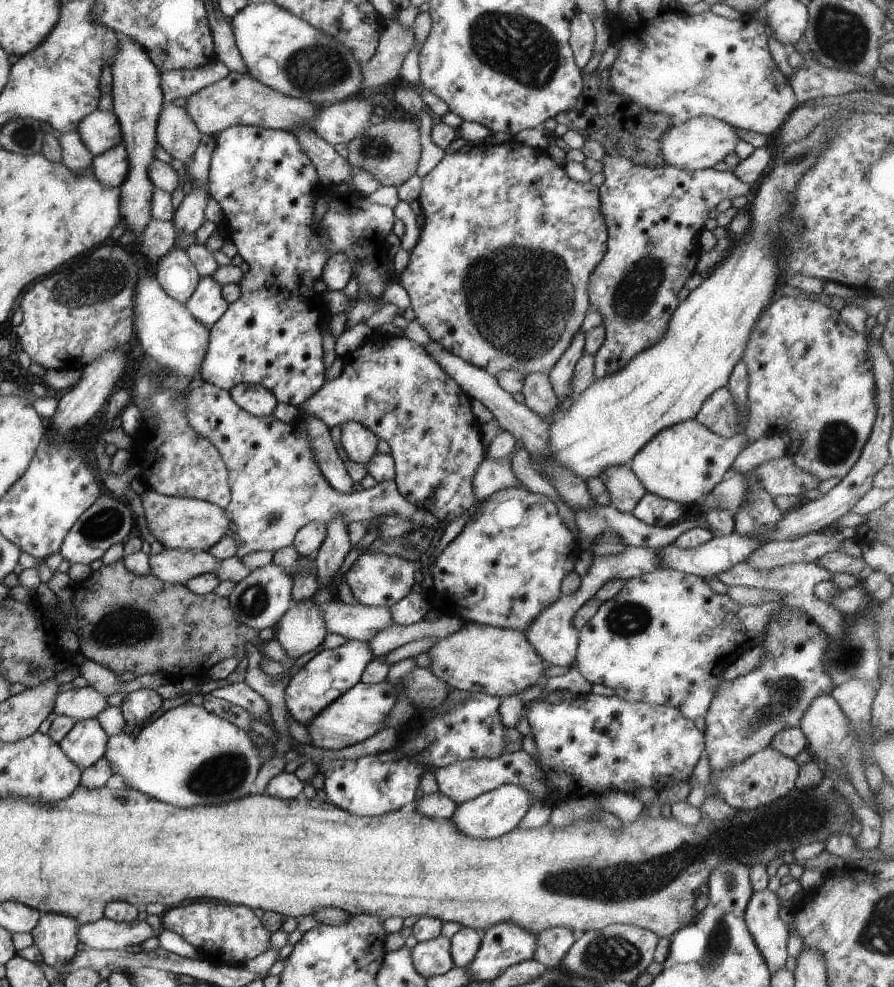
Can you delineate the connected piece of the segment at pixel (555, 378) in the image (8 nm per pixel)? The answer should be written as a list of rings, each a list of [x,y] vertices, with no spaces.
[[[578,329],[571,340],[571,344],[567,346],[565,353],[561,354],[561,358],[555,362],[555,366],[547,374],[551,390],[553,390],[553,394],[557,396],[559,402],[563,398],[571,396],[571,392],[569,392],[569,380],[573,378],[573,368],[575,368],[575,364],[581,358],[583,352],[584,334]]]

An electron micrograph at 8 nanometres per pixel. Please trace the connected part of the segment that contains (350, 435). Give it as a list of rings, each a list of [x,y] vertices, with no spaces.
[[[343,422],[339,424],[341,446],[349,461],[365,465],[365,462],[376,452],[377,438],[375,434],[359,424],[359,422]]]

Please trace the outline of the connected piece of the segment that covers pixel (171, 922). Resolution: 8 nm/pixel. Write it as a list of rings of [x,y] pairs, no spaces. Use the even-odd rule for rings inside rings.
[[[185,902],[167,909],[160,917],[163,930],[179,935],[195,948],[201,960],[214,966],[242,967],[269,949],[271,933],[263,928],[253,910],[245,906],[227,906],[217,902]]]

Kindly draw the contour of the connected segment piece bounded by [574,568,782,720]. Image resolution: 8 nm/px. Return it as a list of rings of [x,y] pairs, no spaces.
[[[656,569],[649,573],[644,573],[626,580],[621,591],[613,598],[605,600],[598,606],[597,612],[589,618],[589,622],[578,632],[578,644],[576,647],[576,656],[574,665],[577,666],[581,676],[587,680],[592,686],[601,685],[614,691],[614,695],[625,701],[632,702],[649,702],[649,704],[667,706],[679,710],[679,714],[683,714],[689,720],[695,720],[699,716],[705,716],[707,708],[713,694],[717,692],[717,686],[723,681],[723,673],[727,670],[727,666],[731,664],[743,652],[758,645],[765,638],[764,626],[767,626],[779,612],[781,612],[781,603],[767,602],[761,605],[741,606],[733,602],[726,594],[716,594],[705,579],[694,575],[681,574],[677,570]]]

